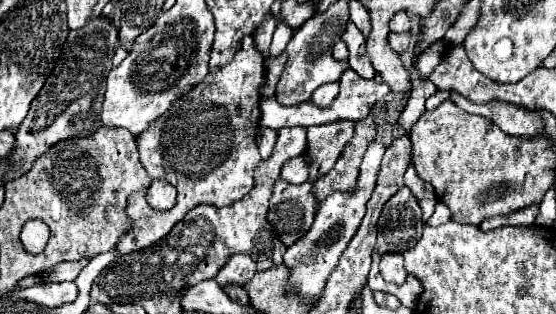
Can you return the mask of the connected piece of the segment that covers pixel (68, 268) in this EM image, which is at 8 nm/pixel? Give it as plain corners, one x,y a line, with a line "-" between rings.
84,259
80,263
58,263
46,271
40,271
40,279
42,283
62,283
62,281
74,281
78,277
78,273
82,271
82,267
88,263
90,259

